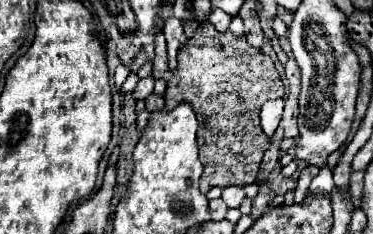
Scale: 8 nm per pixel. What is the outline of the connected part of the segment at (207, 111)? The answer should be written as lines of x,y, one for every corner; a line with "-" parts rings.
201,24
193,38
177,54
177,68
165,90
165,108
173,110
179,102
189,102
199,120
199,152
203,164
201,190
207,192
211,186
245,186
255,180
263,152
269,146
269,138
259,124
261,106
271,98
283,98
285,86
273,60
259,48
251,48
245,36
235,36
231,30
217,32
211,24

